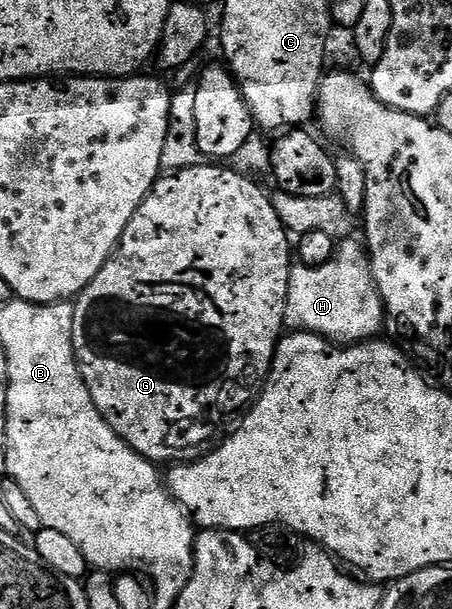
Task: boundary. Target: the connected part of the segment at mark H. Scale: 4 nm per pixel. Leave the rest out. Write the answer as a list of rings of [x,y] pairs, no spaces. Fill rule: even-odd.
[[[351,238],[341,241],[337,245],[334,257],[320,266],[313,268],[298,262],[291,267],[284,321],[287,329],[314,332],[318,336],[326,337],[327,340],[349,346],[375,339],[381,333],[378,331],[384,328],[386,323],[386,307],[382,304],[382,298],[373,278],[369,251],[361,239]]]

